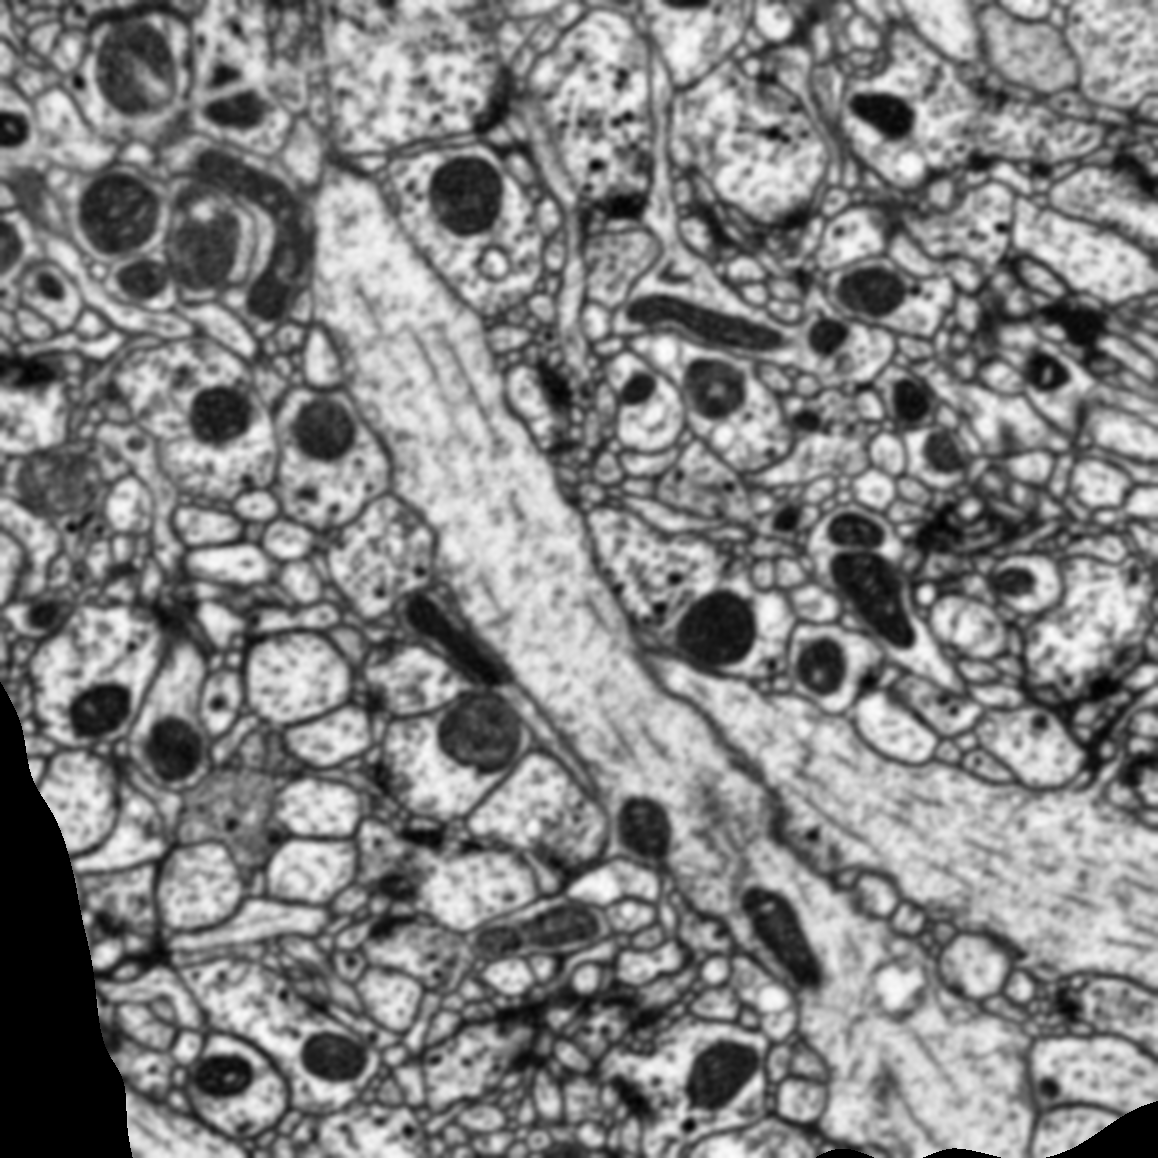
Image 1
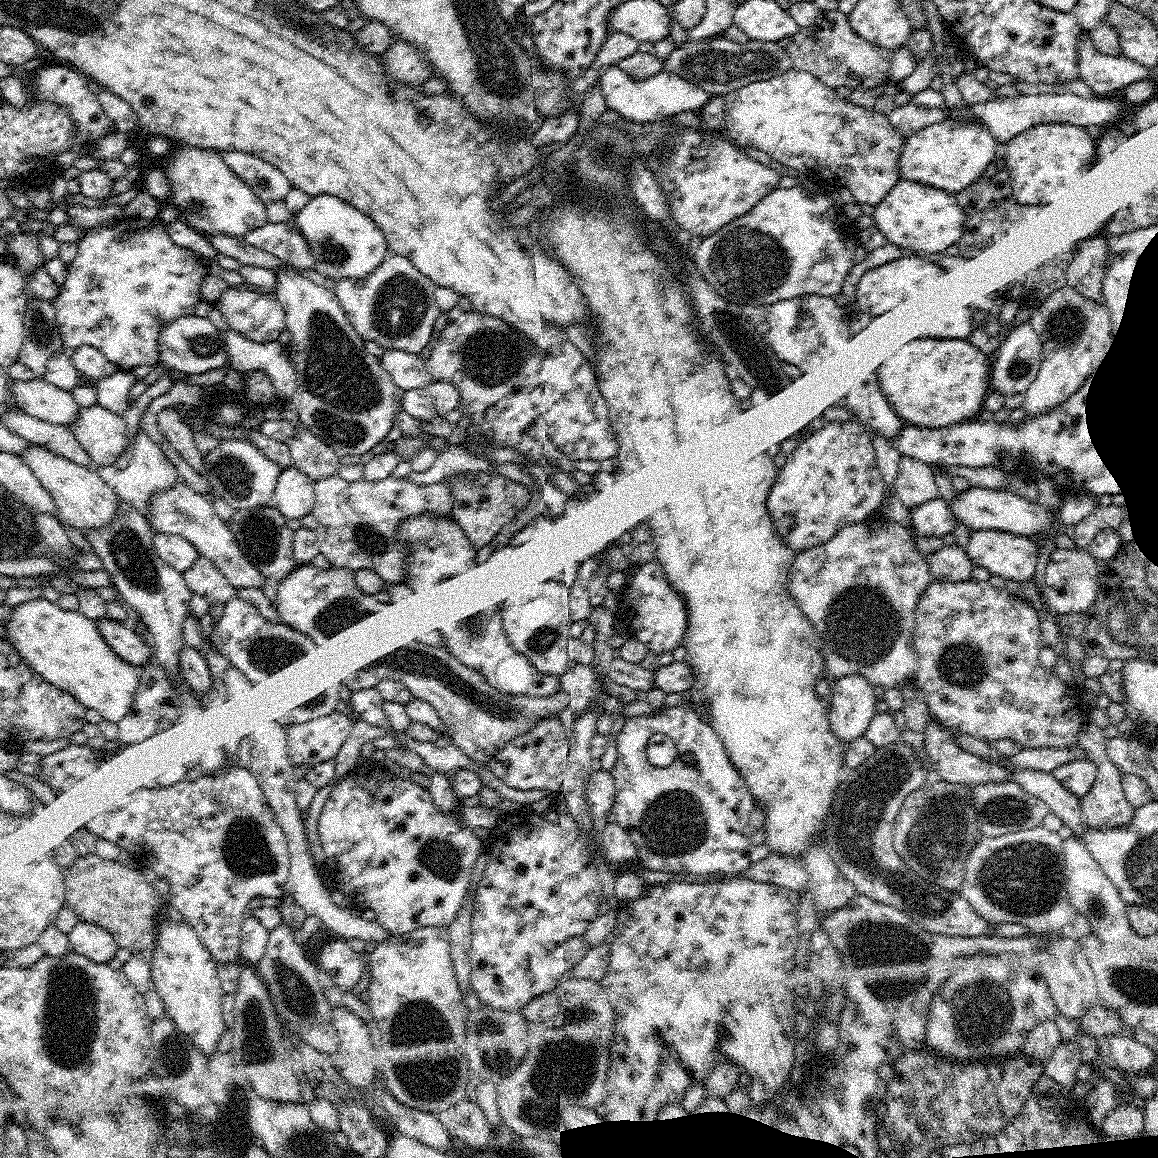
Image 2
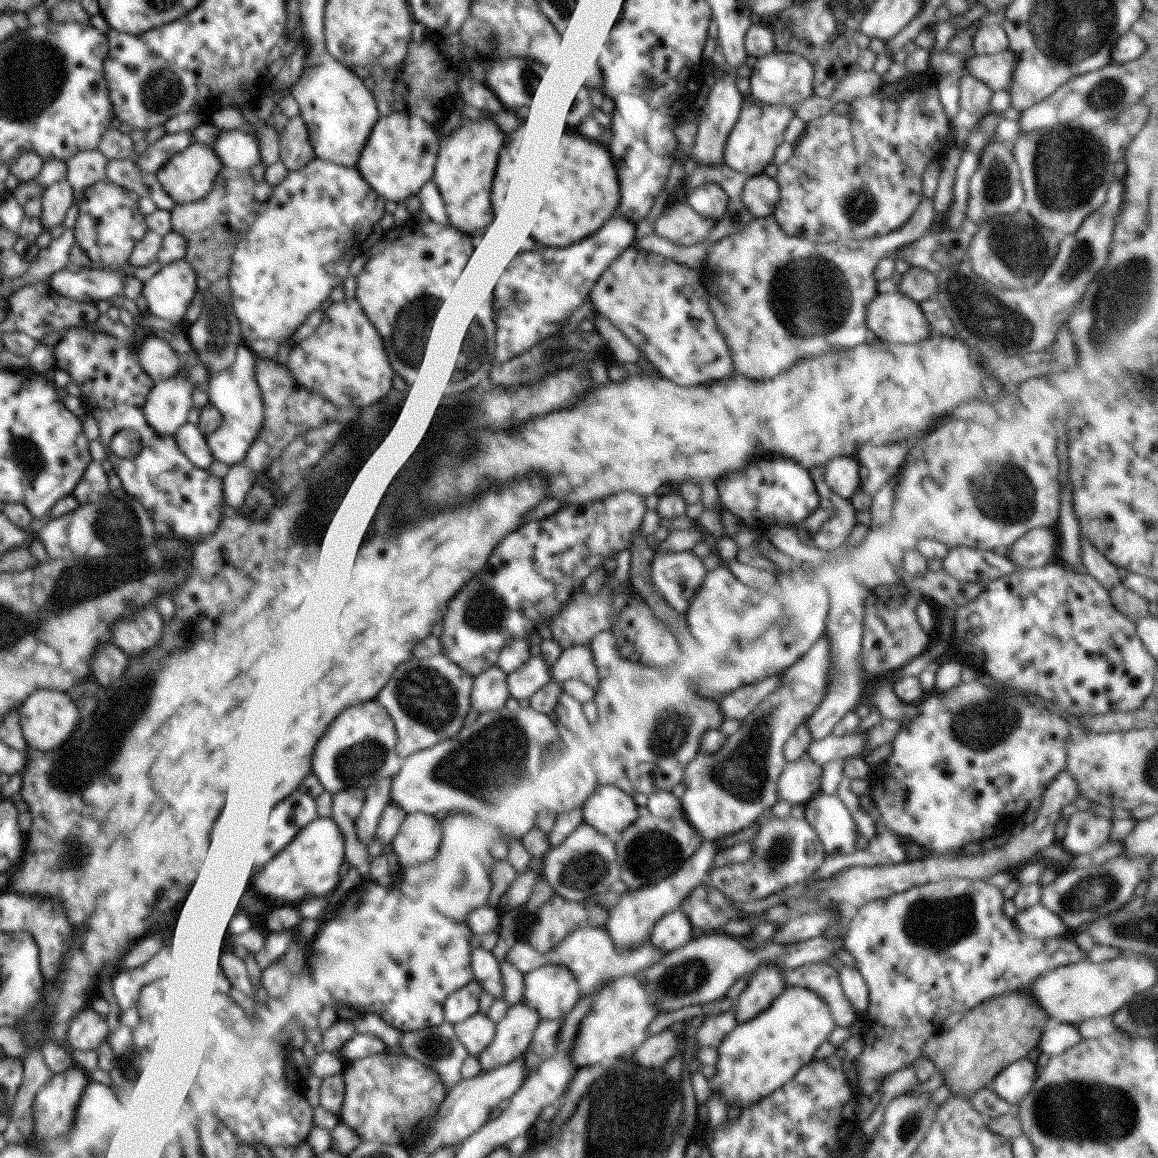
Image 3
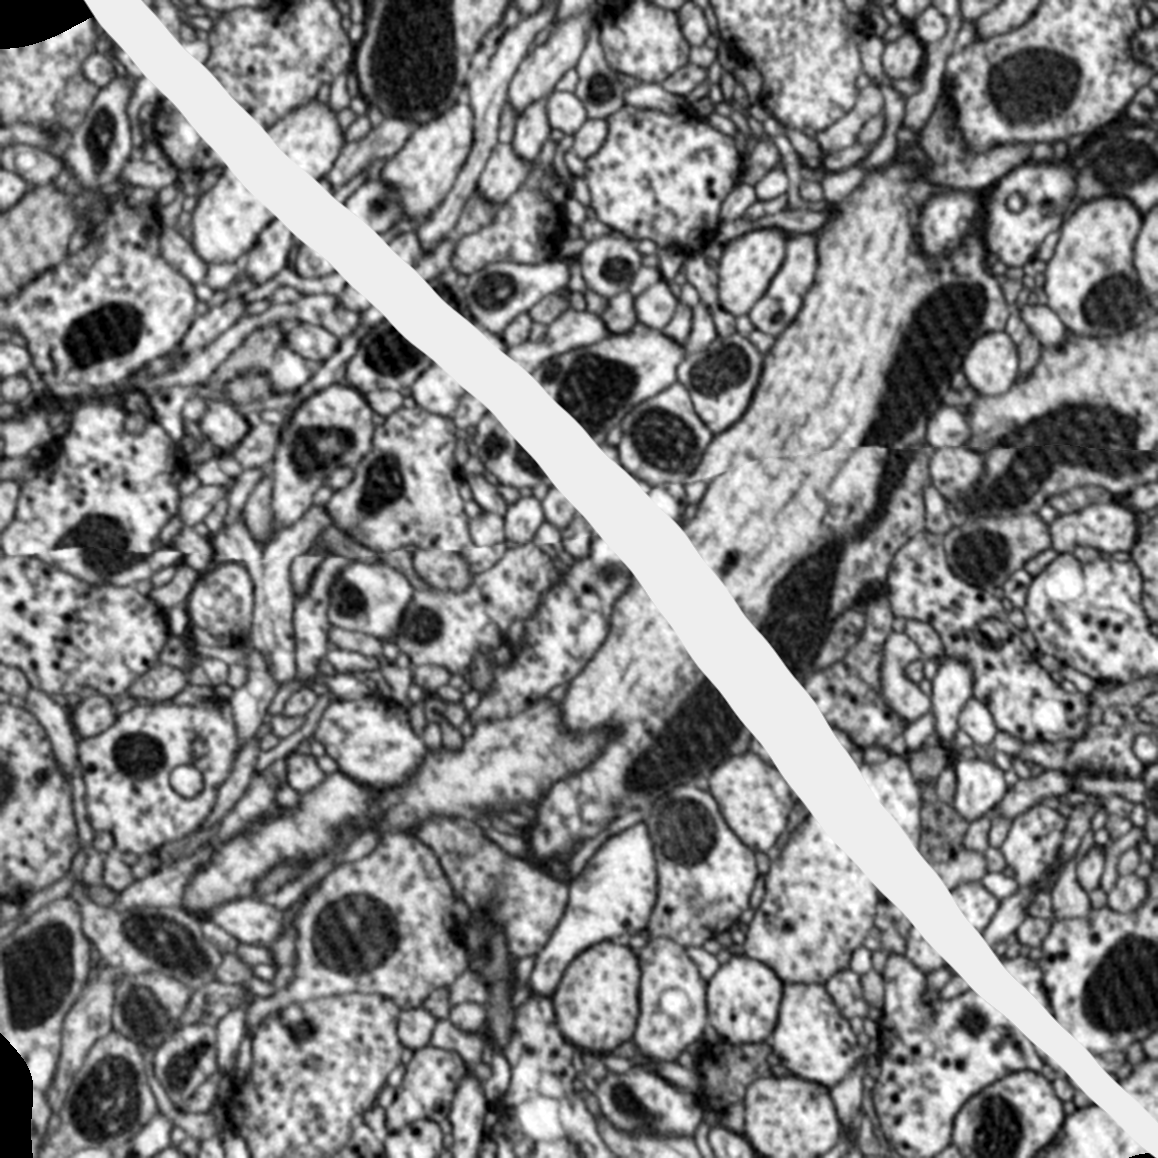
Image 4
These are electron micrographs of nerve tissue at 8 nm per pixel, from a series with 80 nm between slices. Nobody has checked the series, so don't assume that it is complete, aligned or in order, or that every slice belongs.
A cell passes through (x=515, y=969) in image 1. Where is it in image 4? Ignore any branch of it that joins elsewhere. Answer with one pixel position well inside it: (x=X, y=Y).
(x=979, y=786)

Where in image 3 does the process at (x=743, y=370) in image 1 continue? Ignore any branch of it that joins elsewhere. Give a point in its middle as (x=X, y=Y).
(x=711, y=673)

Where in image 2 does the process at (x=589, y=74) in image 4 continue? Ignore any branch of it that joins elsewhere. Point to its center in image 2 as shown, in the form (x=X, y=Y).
(x=42, y=339)

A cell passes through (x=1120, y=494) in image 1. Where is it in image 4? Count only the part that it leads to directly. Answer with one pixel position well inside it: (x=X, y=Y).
(x=504, y=172)

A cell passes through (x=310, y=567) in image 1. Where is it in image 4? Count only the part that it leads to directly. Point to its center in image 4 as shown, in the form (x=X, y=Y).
(x=471, y=986)

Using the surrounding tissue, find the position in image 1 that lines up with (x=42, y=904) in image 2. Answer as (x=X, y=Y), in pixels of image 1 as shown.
(x=1084, y=33)

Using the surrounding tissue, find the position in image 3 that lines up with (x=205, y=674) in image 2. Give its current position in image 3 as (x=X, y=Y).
(x=797, y=925)

